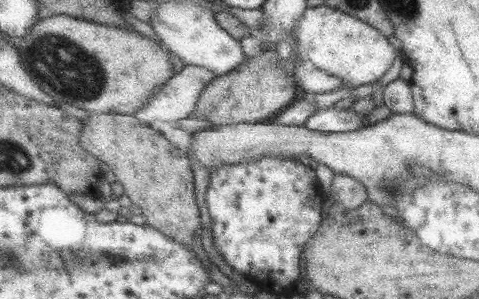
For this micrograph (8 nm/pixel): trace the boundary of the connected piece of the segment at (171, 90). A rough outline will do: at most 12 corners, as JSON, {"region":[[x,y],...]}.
{"region":[[184,65],[133,115],[190,118],[214,74]]}

